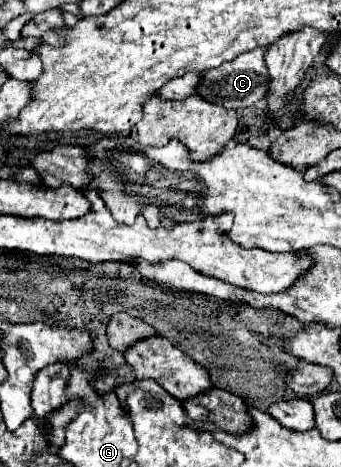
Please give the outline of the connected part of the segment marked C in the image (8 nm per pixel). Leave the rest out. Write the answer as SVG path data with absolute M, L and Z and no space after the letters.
M256 48L234 58L232 62L220 64L218 68L206 72L198 88L198 94L202 94L202 98L210 100L212 104L222 104L224 108L242 108L242 106L246 108L256 104L258 100L266 98L270 88L270 76L268 76L264 56L266 56L266 48Z

